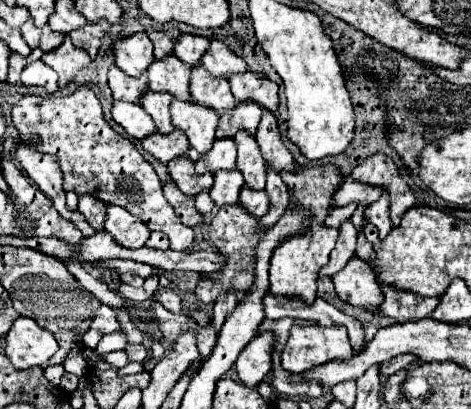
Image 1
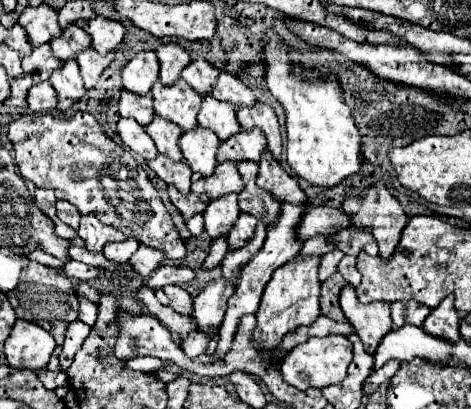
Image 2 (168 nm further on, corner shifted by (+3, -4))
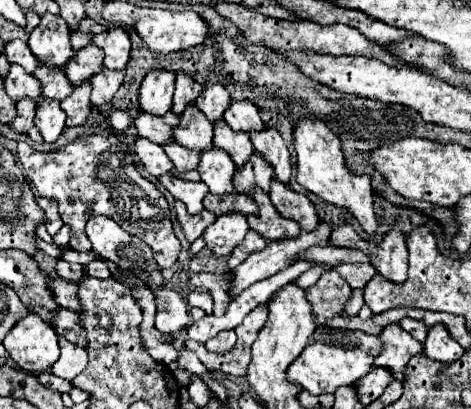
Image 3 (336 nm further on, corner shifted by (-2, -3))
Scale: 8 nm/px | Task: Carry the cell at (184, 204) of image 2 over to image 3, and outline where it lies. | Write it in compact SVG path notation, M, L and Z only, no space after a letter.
M176 203L176 219L182 225L186 239L194 243L204 233L204 229L216 221L216 215L206 209L200 211L200 215L188 215L188 209L182 203Z

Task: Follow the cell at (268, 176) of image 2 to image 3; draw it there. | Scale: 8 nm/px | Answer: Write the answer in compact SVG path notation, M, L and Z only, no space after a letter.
M276 179L272 181L270 201L282 217L296 221L302 231L314 231L316 225L320 223L310 199L306 195L296 193L292 187L288 187Z

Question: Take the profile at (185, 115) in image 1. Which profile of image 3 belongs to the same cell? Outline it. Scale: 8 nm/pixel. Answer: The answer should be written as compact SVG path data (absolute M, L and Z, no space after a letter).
M218 147L204 151L204 155L200 155L200 157L202 159L200 159L198 173L200 173L202 181L210 187L210 193L232 195L234 193L232 177L236 171L232 159L228 159L228 155L224 155L224 151L220 151Z

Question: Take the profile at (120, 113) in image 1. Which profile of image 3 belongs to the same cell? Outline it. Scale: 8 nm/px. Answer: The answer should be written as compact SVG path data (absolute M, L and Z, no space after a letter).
M138 137L134 153L152 177L160 177L160 175L172 171L172 161L164 155L164 149L160 145L148 141L148 139Z

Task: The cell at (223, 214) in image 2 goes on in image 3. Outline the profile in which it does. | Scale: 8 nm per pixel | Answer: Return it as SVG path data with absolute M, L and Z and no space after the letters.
M232 213L216 219L216 223L204 231L204 241L214 255L228 257L234 251L234 247L244 241L246 233L248 233L246 217Z

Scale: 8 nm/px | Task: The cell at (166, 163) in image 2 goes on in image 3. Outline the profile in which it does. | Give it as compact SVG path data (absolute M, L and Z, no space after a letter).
M170 173L160 177L160 183L164 189L168 189L172 193L172 197L176 201L182 201L188 209L190 215L200 213L202 207L202 199L208 193L208 187L200 181L200 183L192 183L192 181L182 181L182 179L174 179Z

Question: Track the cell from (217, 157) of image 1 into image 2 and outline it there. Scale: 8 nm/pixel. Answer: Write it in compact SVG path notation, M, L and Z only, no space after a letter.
M231 160L217 164L215 172L207 178L193 182L191 190L195 194L205 192L209 198L219 198L219 196L225 196L225 194L231 194L231 192L241 192L243 182L241 182L241 176L237 172L237 164L231 164Z

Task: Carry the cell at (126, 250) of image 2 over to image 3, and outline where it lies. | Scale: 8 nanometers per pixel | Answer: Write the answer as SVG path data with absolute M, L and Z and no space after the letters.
M92 261L84 267L84 271L86 271L86 275L96 277L96 279L108 279L110 277L110 271L108 271L104 261Z

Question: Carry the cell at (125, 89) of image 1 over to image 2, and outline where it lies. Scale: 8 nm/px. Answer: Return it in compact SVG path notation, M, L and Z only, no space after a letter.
M121 88L119 114L127 116L127 118L135 118L141 126L147 126L153 116L153 98L149 94L139 96L139 94L133 94L133 92L127 92L125 88Z

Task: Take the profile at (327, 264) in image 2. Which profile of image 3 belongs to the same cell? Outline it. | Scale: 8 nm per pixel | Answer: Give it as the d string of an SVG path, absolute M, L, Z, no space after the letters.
M310 267L306 273L302 273L298 279L294 279L292 283L294 285L298 285L300 289L308 289L308 287L312 287L314 283L316 283L316 279L320 277L324 273L324 267Z

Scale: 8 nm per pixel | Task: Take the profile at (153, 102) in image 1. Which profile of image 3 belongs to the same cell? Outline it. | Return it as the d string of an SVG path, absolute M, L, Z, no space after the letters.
M176 141L164 145L164 151L166 151L166 155L170 157L170 161L174 163L174 169L176 169L176 171L186 173L186 171L198 169L200 155L196 155L196 151L188 151L186 147L180 147Z

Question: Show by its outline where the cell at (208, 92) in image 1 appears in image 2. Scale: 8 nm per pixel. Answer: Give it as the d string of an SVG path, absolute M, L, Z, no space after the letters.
M211 94L203 96L197 120L199 126L211 128L219 136L219 140L227 140L233 134L241 132L241 124L237 122L235 108L231 106L231 102L215 100Z

